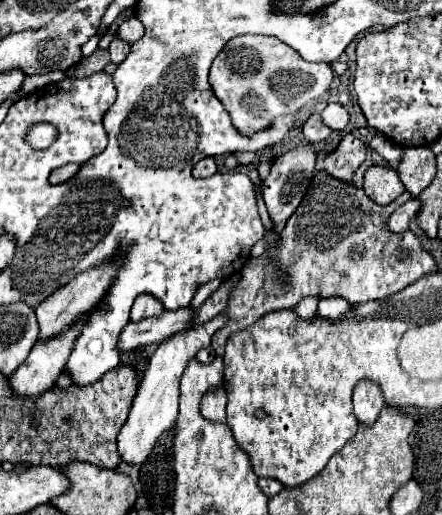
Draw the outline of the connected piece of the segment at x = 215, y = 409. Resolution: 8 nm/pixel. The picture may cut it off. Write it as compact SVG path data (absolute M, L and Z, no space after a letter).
M223 385L209 389L201 399L201 415L211 423L227 423L225 419L227 391Z

